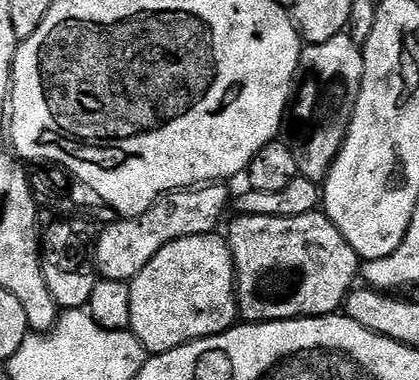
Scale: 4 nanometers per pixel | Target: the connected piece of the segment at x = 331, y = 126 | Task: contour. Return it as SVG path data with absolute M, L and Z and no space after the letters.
M343 32L324 40L324 44L307 45L302 51L294 79L290 85L290 99L282 118L280 140L296 160L299 175L321 183L334 163L346 128L358 102L360 84L364 80L362 47Z

